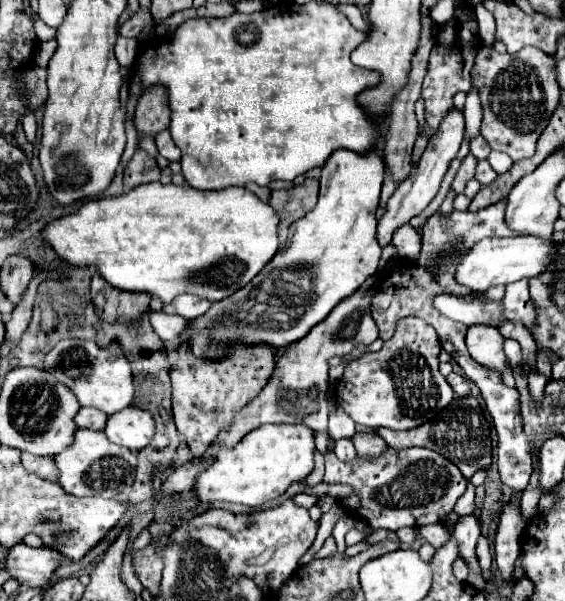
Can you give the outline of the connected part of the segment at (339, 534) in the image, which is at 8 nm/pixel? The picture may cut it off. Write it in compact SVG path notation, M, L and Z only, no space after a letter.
M339 522L339 524L335 526L335 530L333 530L333 538L335 538L335 542L337 542L337 552L339 552L339 554L343 554L345 548L347 548L347 544L345 544L345 532L347 532L347 530L349 530L349 528L345 528L343 522Z

